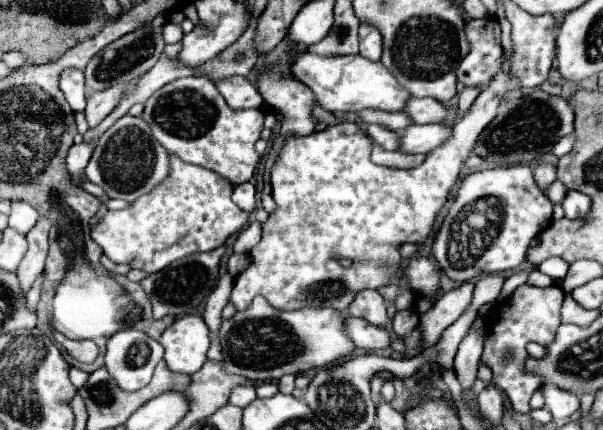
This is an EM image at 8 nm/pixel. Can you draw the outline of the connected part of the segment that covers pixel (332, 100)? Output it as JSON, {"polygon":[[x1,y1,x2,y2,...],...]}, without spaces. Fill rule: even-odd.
{"polygon":[[299,53,291,63,293,75,303,81,313,93,317,103,335,113,361,111,361,109,379,109,379,111,403,111,405,103,411,99,409,91,399,85,387,67,381,63,367,61,361,55,339,55,339,57,319,57,311,53]]}

